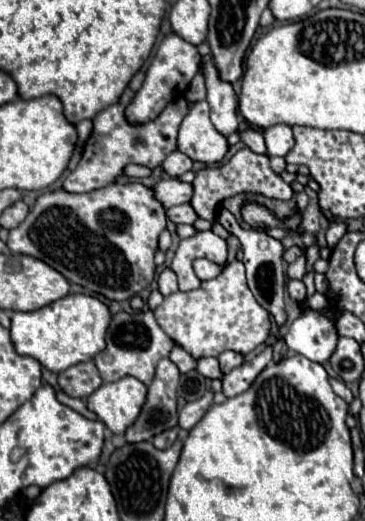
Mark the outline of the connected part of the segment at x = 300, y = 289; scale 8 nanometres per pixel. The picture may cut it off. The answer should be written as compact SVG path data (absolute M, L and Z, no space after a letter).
M289 279L287 281L287 291L289 291L289 297L293 301L301 301L305 297L305 285L303 281L297 281L297 279Z

